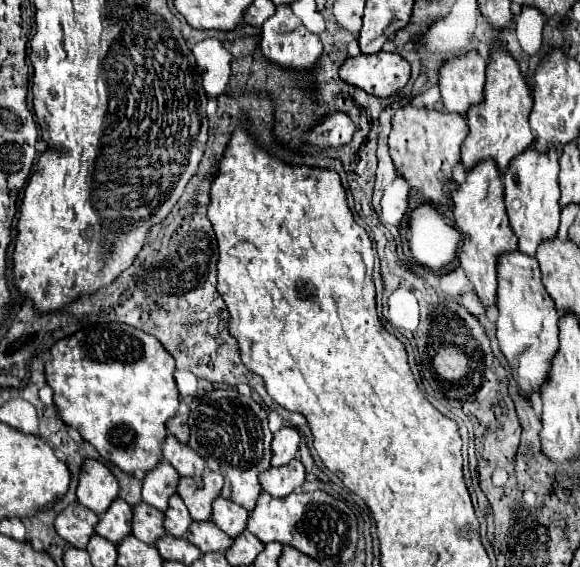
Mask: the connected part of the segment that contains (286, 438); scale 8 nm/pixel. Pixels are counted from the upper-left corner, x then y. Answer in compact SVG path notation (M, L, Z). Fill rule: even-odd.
M281 428L273 434L273 466L285 466L295 458L299 446L299 434L295 428Z

